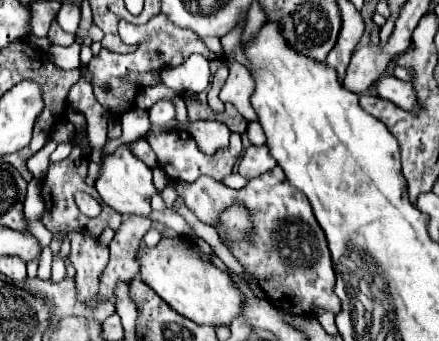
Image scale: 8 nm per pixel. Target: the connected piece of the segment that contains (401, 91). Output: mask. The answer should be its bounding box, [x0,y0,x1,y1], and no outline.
[377,76,421,114]

